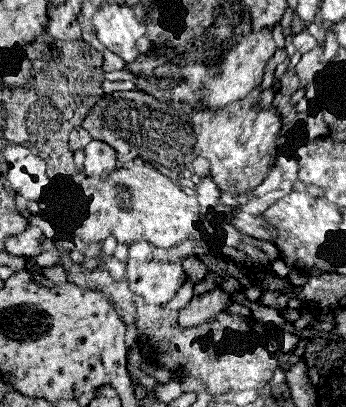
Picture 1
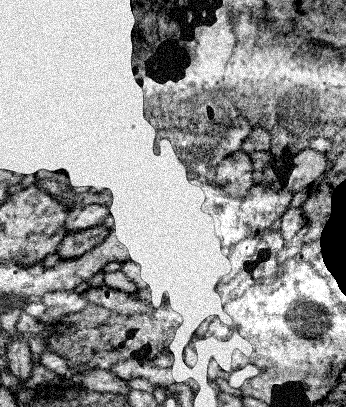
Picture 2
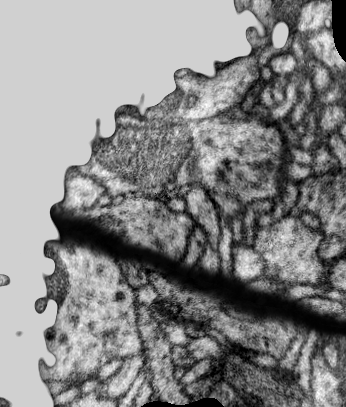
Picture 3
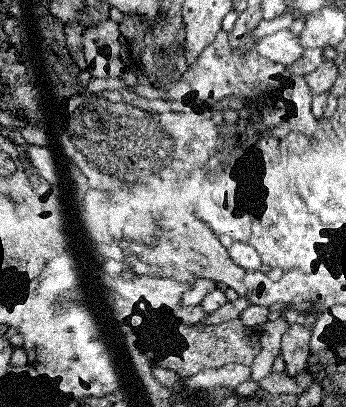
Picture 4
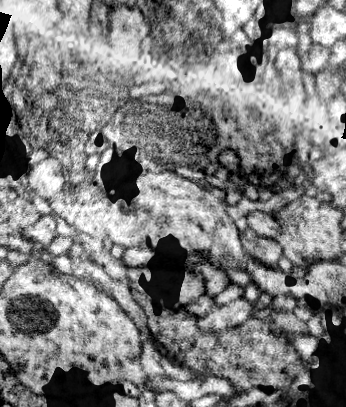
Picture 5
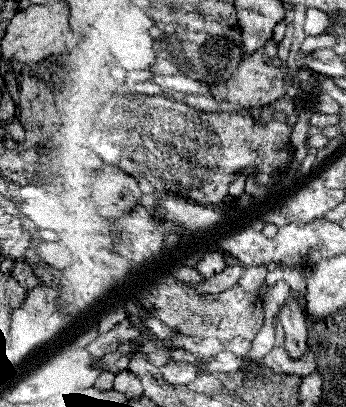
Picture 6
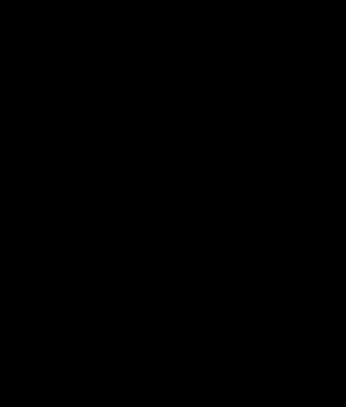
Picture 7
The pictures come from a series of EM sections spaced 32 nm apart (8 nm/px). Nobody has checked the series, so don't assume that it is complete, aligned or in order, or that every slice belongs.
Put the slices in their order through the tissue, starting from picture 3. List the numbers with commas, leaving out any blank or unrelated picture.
3, 1, 5, 2, 6, 4

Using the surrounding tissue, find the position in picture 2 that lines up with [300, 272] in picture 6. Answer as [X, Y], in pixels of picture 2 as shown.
[4, 311]

